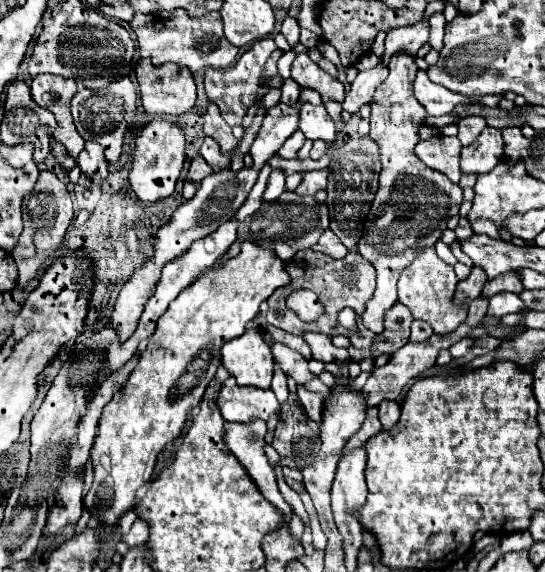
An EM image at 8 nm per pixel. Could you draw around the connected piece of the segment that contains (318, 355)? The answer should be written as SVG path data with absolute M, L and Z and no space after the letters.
M308 331L308 333L304 333L302 337L304 337L304 341L310 345L312 357L314 357L316 361L322 361L322 363L340 363L340 361L346 361L346 359L348 359L348 351L334 347L330 335L310 333L310 331Z

